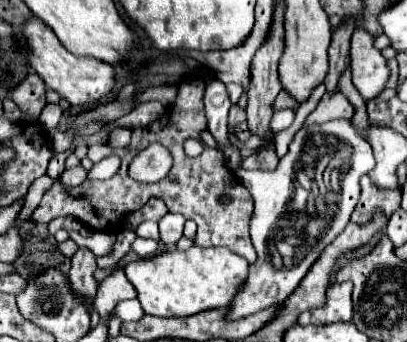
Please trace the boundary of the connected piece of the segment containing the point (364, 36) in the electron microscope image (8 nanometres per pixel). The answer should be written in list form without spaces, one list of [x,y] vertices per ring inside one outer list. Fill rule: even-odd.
[[[361,22],[357,24],[351,38],[351,68],[353,68],[353,84],[365,100],[375,98],[389,78],[385,58],[373,46],[373,36]]]

